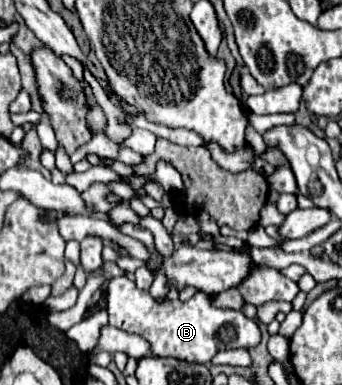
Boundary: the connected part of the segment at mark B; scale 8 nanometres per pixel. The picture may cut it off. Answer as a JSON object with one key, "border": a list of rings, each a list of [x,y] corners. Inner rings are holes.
{"border":[[[112,278],[106,288],[110,326],[142,336],[154,356],[174,356],[178,360],[208,364],[216,352],[230,348],[252,348],[260,342],[260,330],[254,320],[234,310],[212,308],[208,294],[194,294],[190,300],[158,300],[148,290],[140,290],[136,282]]]}

